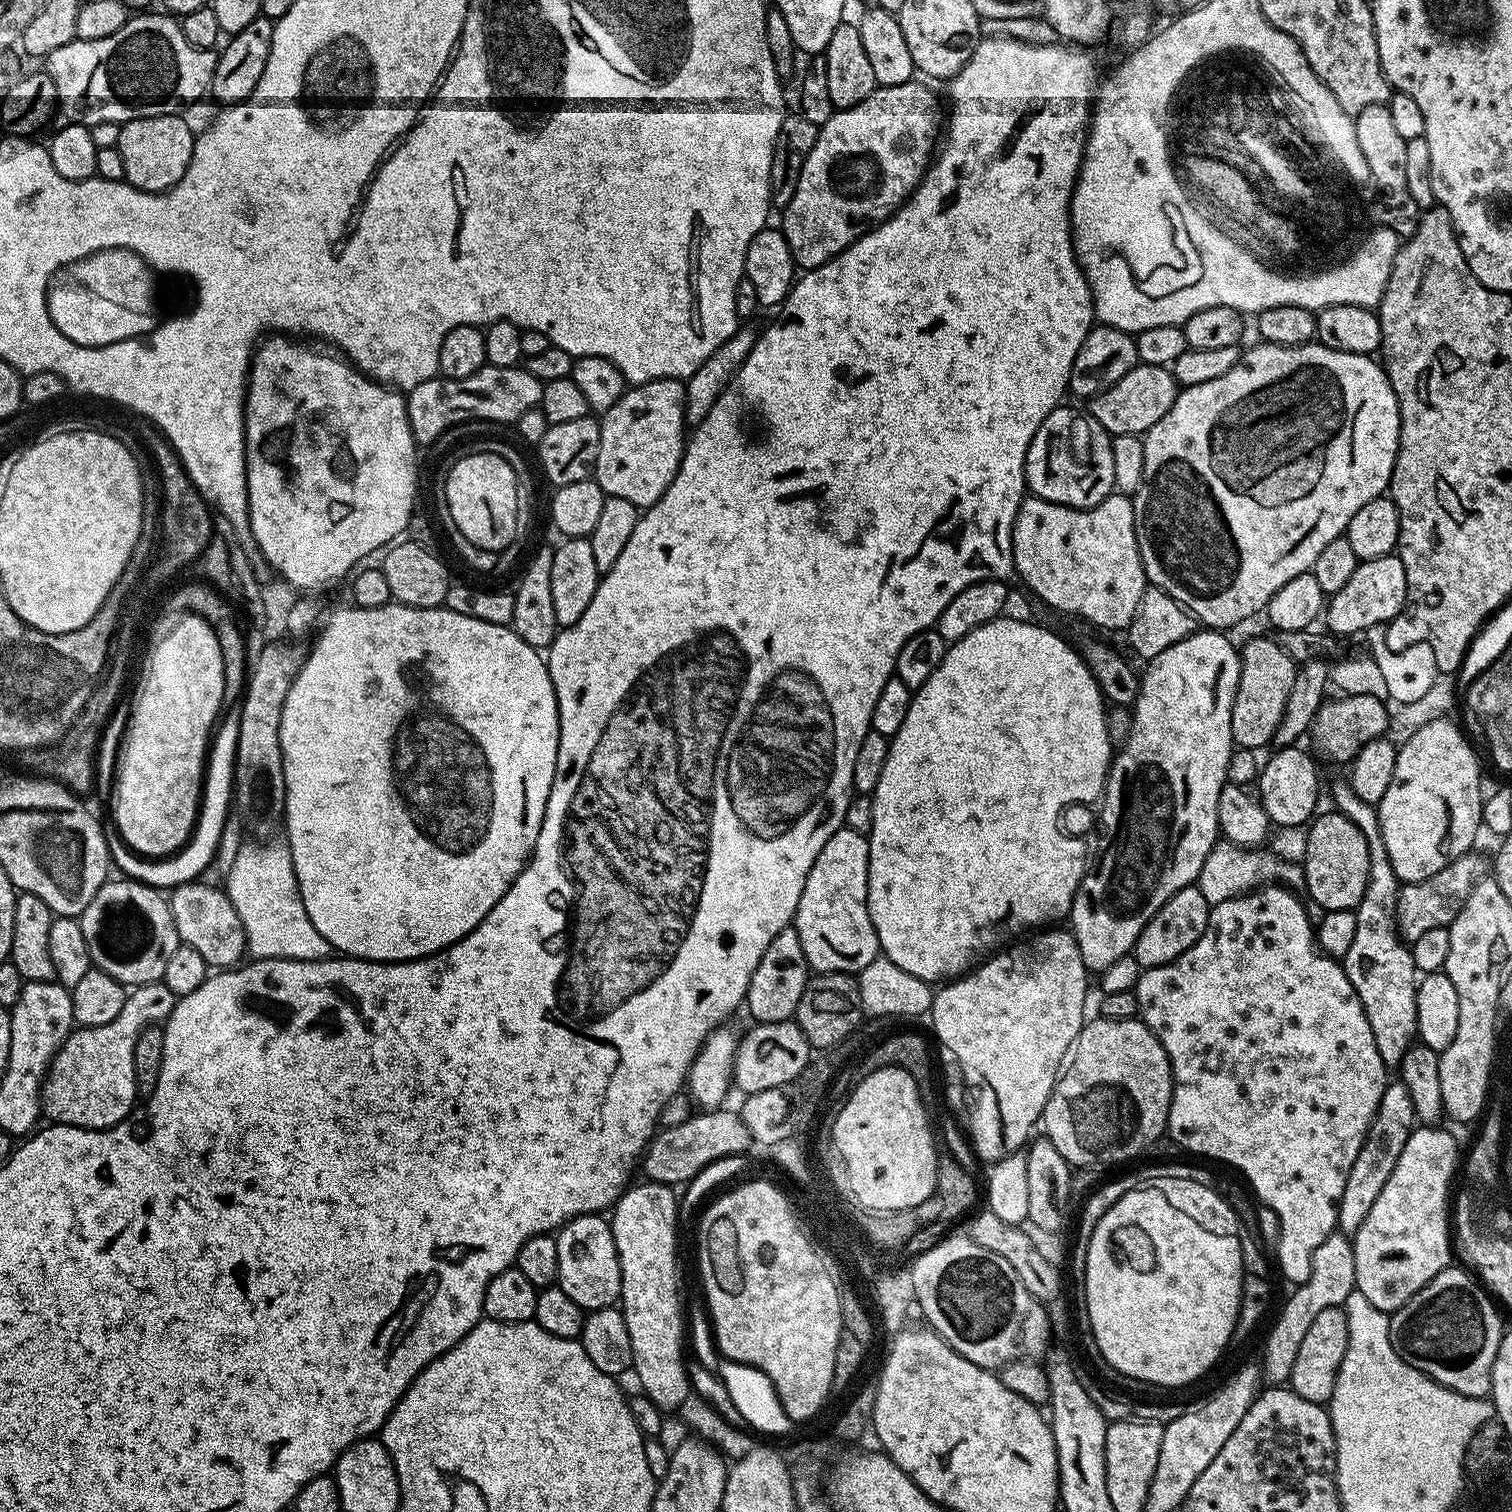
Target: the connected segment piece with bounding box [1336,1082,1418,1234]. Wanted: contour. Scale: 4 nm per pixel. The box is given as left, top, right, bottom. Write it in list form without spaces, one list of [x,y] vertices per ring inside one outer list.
[[[1402,1082],[1395,1083],[1389,1083],[1385,1087],[1382,1102],[1378,1102],[1378,1110],[1362,1142],[1362,1150],[1358,1150],[1354,1166],[1350,1166],[1350,1174],[1346,1178],[1346,1190],[1342,1190],[1336,1222],[1339,1231],[1345,1234],[1355,1234],[1362,1226],[1362,1222],[1366,1222],[1366,1214],[1370,1214],[1378,1194],[1382,1194],[1386,1178],[1394,1174],[1394,1166],[1398,1162],[1398,1157],[1402,1155],[1402,1146],[1406,1146],[1410,1134],[1418,1124],[1414,1102],[1410,1102],[1410,1090]]]

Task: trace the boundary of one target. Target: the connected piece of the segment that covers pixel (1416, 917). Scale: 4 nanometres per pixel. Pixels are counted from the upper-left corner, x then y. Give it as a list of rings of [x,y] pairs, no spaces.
[[[1467,852],[1448,863],[1438,873],[1422,882],[1404,884],[1399,892],[1396,903],[1396,931],[1401,940],[1411,942],[1430,930],[1447,928],[1454,922],[1458,911],[1465,905],[1466,898],[1472,892],[1472,887],[1487,871],[1487,863],[1475,852]]]

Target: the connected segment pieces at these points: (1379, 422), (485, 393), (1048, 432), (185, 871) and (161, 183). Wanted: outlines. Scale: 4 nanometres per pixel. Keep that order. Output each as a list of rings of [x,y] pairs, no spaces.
[[[1256,342],[1256,345],[1249,352],[1247,349],[1243,353],[1242,359],[1233,368],[1226,370],[1226,374],[1222,374],[1222,378],[1214,378],[1211,382],[1202,382],[1202,386],[1190,386],[1177,391],[1174,406],[1170,406],[1170,410],[1166,410],[1166,414],[1158,422],[1154,422],[1154,426],[1150,426],[1148,432],[1143,433],[1144,469],[1142,470],[1142,482],[1138,486],[1132,501],[1134,506],[1134,526],[1136,527],[1136,537],[1138,538],[1138,550],[1140,551],[1142,566],[1144,567],[1144,579],[1151,587],[1160,588],[1166,594],[1170,594],[1170,598],[1174,598],[1174,602],[1178,602],[1183,608],[1187,608],[1205,629],[1229,630],[1228,628],[1242,623],[1243,620],[1250,619],[1251,616],[1258,615],[1259,612],[1261,615],[1267,609],[1272,596],[1276,595],[1282,586],[1290,582],[1292,578],[1296,578],[1303,572],[1309,571],[1314,566],[1314,558],[1318,558],[1318,554],[1322,554],[1326,542],[1334,542],[1334,538],[1347,533],[1350,518],[1354,518],[1354,514],[1358,514],[1358,510],[1362,510],[1362,506],[1366,506],[1366,502],[1385,495],[1389,491],[1392,483],[1394,462],[1396,461],[1398,446],[1400,445],[1400,404],[1396,401],[1396,395],[1390,386],[1388,375],[1384,373],[1383,367],[1377,361],[1375,364],[1372,359],[1371,355],[1363,356],[1353,352],[1334,350],[1333,348],[1327,348],[1326,345],[1319,342],[1299,344],[1298,346],[1278,346],[1277,344]]]
[[[485,366],[470,374],[470,378],[427,380],[422,382],[422,386],[414,386],[407,393],[410,430],[416,435],[417,445],[424,446],[434,443],[447,428],[464,424],[467,420],[493,420],[496,424],[511,425],[522,414],[526,414],[526,410],[539,405],[544,385],[544,381],[534,378],[534,374],[522,366]]]
[[[1067,406],[1055,408],[1044,419],[1042,426],[1038,426],[1038,430],[1030,442],[1024,463],[1024,482],[1031,495],[1055,504],[1064,504],[1067,508],[1098,506],[1098,502],[1113,495],[1116,487],[1112,436],[1087,411],[1079,412],[1078,409],[1067,408]]]
[[[231,767],[212,768],[206,772],[202,784],[202,803],[198,809],[196,827],[183,848],[167,858],[141,858],[136,854],[127,854],[120,860],[120,868],[125,877],[138,880],[142,884],[150,884],[157,890],[171,890],[177,884],[195,881],[204,867],[213,863],[219,838],[222,834],[224,820],[230,815],[230,805],[234,800],[234,772]]]
[[[183,115],[134,118],[120,125],[115,148],[122,154],[126,166],[124,180],[140,192],[164,192],[172,188],[186,174],[194,150],[196,136]]]

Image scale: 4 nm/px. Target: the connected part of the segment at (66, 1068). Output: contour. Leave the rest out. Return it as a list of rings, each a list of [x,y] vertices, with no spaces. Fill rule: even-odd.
[[[163,982],[142,984],[133,987],[124,997],[122,1014],[114,1022],[106,1022],[93,1028],[77,1027],[56,1051],[56,1056],[48,1066],[48,1075],[44,1077],[42,1089],[42,1112],[49,1121],[58,1124],[70,1124],[74,1128],[95,1128],[103,1130],[119,1124],[137,1103],[134,1086],[134,1046],[146,1026],[156,1026],[167,1021],[174,1010],[177,997]]]

